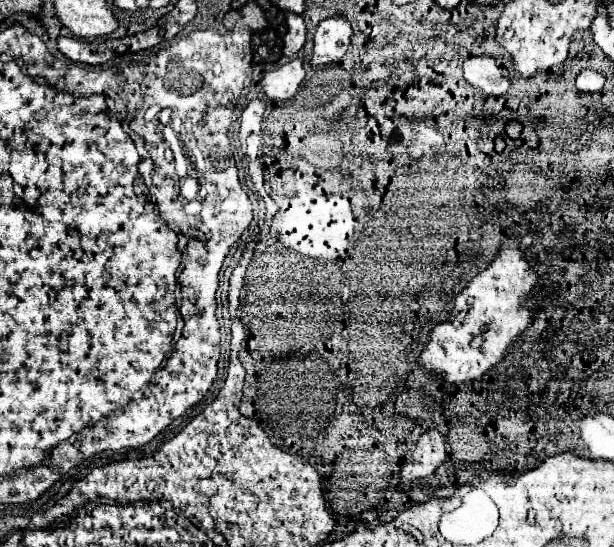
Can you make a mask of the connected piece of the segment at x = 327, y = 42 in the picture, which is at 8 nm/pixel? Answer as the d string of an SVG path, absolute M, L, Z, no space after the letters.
M336 16L322 20L314 34L314 50L310 64L324 66L338 62L350 46L350 36L352 36L352 26L346 18Z

